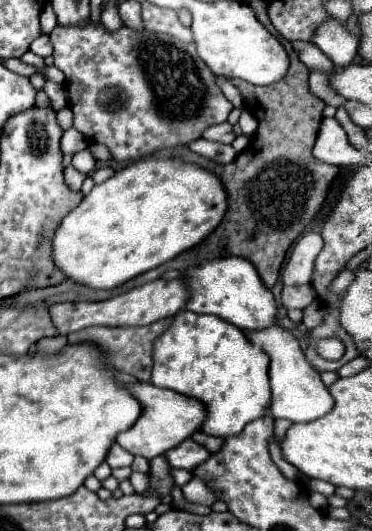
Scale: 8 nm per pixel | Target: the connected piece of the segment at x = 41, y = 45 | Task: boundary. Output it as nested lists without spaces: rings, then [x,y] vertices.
[[[41,35],[41,37],[37,37],[37,39],[31,43],[31,51],[33,51],[35,55],[39,55],[39,57],[49,57],[49,55],[53,53],[53,45],[51,45],[51,41],[49,41],[47,35]]]

